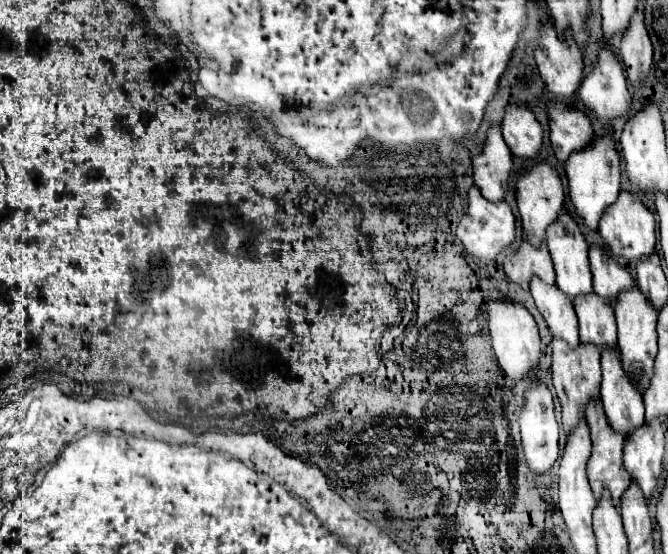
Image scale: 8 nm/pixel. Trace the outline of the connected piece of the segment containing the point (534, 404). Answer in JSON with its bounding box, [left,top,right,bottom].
[520,382,558,474]

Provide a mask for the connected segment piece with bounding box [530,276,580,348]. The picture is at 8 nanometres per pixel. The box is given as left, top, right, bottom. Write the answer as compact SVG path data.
M532 276L530 280L530 292L534 296L534 302L548 322L548 328L554 336L560 336L576 348L578 338L578 318L572 306L572 300L556 286L556 284L546 284L538 276Z

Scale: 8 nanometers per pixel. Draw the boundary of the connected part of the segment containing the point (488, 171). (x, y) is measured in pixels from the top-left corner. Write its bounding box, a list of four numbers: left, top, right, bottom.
[472,124,512,200]

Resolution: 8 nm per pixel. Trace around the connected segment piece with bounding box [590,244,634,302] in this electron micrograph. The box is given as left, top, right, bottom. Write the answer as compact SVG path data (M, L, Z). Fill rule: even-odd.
M590 244L590 270L596 294L608 298L610 302L614 302L624 288L634 284L630 272L620 266L600 244Z

